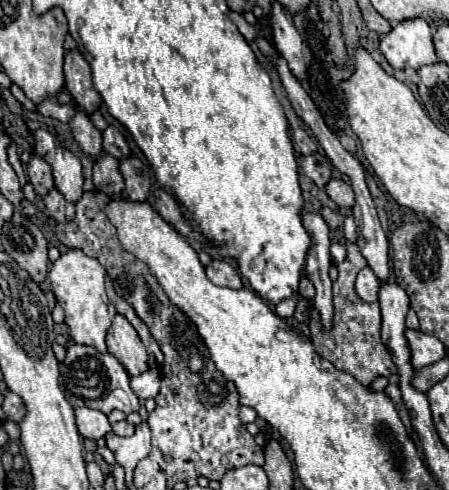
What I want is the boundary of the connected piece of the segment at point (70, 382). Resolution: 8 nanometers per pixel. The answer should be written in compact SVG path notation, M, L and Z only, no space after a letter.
M71 344L67 348L67 356L65 356L65 362L61 364L61 378L59 378L61 390L73 408L85 406L85 408L99 410L103 414L109 414L111 410L121 410L125 414L139 412L141 404L135 392L131 390L129 380L131 378L127 370L115 356L95 354L95 348L79 346L79 344Z

